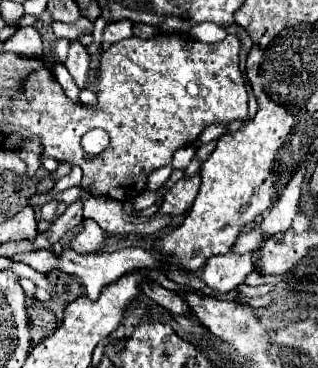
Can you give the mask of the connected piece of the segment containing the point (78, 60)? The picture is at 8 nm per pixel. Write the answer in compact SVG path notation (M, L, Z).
M70 40L70 50L68 50L68 58L64 62L64 66L68 68L68 72L72 74L74 82L84 88L86 80L88 80L88 64L90 64L90 56L86 52L86 48L80 44L80 40Z

